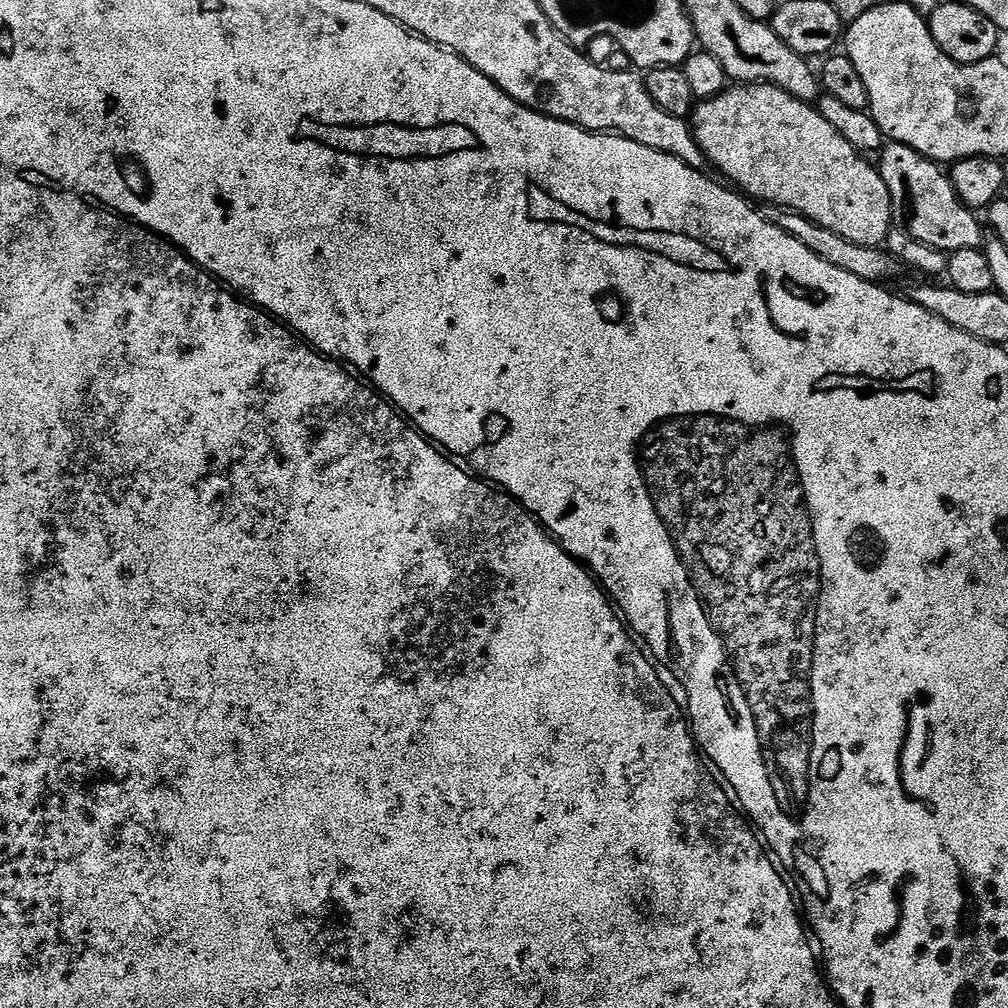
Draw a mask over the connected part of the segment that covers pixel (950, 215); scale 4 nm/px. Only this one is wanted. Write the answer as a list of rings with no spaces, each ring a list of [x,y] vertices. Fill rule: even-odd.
[[[888,142],[879,153],[878,167],[886,190],[890,190],[892,219],[910,238],[918,238],[918,242],[926,242],[926,246],[934,246],[945,254],[983,245],[986,232],[976,221],[977,213],[964,206],[954,190],[951,175],[945,169],[943,172],[937,161],[928,160],[905,144]]]

